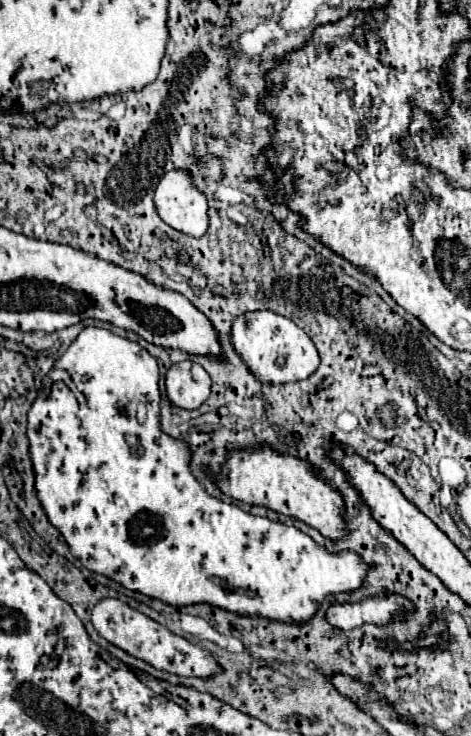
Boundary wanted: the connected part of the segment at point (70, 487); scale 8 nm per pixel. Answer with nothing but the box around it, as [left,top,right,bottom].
[28,326,370,624]

